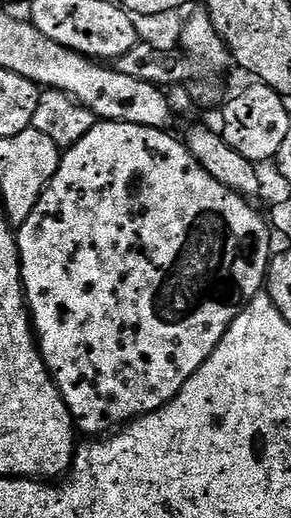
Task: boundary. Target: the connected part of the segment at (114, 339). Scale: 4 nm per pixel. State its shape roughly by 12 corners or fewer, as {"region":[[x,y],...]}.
{"region":[[96,122],[18,225],[76,429],[165,406],[273,232],[170,131]]}

